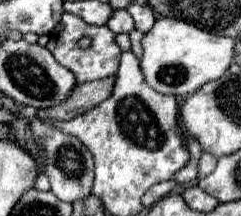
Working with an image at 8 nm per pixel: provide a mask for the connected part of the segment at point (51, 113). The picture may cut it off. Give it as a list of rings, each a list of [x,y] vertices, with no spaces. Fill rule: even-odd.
[[[107,77],[101,81],[91,81],[91,83],[79,83],[71,97],[63,101],[63,105],[57,105],[55,109],[41,109],[37,111],[37,117],[51,117],[51,119],[73,119],[79,117],[79,113],[87,113],[89,109],[95,109],[101,105],[111,93],[113,93],[115,77]]]

